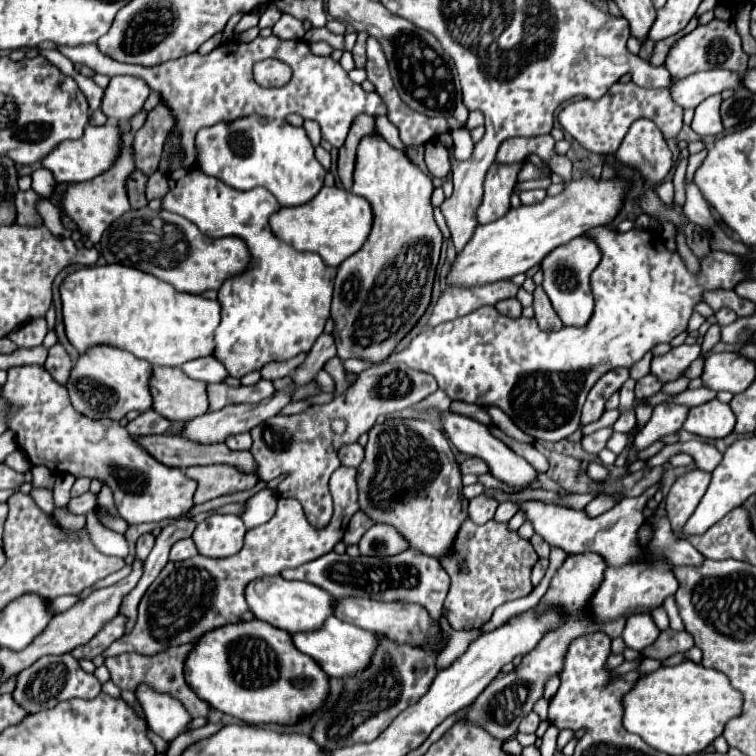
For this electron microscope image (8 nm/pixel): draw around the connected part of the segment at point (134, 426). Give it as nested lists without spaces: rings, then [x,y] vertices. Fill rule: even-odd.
[[[154,409],[140,413],[134,421],[126,425],[130,435],[152,435],[152,433],[166,433],[172,423],[158,415]]]

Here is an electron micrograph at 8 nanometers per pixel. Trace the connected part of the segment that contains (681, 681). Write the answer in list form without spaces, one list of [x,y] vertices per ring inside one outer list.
[[[684,659],[678,665],[662,665],[660,669],[642,675],[634,687],[622,697],[624,707],[624,727],[630,733],[640,735],[650,747],[668,753],[668,755],[696,755],[704,751],[718,735],[722,735],[728,719],[738,715],[742,709],[742,695],[736,691],[728,677],[720,671],[702,667],[690,659]]]

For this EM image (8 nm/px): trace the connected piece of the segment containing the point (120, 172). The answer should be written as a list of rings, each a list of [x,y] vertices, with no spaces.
[[[122,125],[122,131],[124,131],[124,153],[122,157],[118,159],[118,163],[114,163],[114,167],[106,173],[106,175],[100,175],[98,179],[92,179],[92,181],[86,181],[86,183],[74,183],[68,187],[66,191],[66,197],[62,197],[62,207],[66,211],[66,215],[78,223],[78,227],[88,235],[88,239],[92,243],[98,243],[104,235],[104,231],[116,221],[120,219],[126,211],[130,211],[130,203],[128,203],[128,197],[126,197],[126,189],[124,189],[124,183],[126,183],[126,175],[130,175],[130,171],[134,169],[134,161],[132,161],[132,133],[130,133],[130,125]]]

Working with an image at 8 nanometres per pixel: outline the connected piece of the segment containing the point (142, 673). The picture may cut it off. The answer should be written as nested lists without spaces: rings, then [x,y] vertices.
[[[182,645],[182,647],[172,647],[172,649],[164,651],[162,655],[152,655],[152,657],[144,657],[144,655],[138,655],[138,653],[122,653],[122,655],[116,655],[116,657],[108,657],[104,665],[108,667],[108,671],[112,675],[112,681],[120,689],[128,689],[128,691],[136,693],[136,689],[140,685],[148,685],[150,689],[154,689],[158,693],[166,693],[166,695],[178,699],[192,717],[208,717],[210,705],[206,701],[202,701],[188,687],[188,683],[184,679],[184,665],[186,665],[186,659],[188,659],[192,649],[194,649],[194,645]]]

